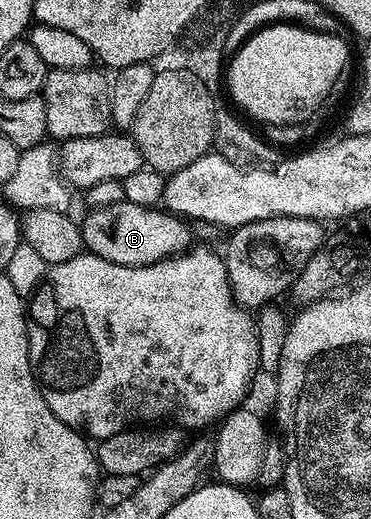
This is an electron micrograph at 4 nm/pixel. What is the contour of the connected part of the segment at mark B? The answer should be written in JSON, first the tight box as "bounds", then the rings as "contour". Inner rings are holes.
{"bounds":[81,201,191,267],"contour":[[[125,201],[116,205],[93,208],[86,220],[81,220],[82,245],[91,255],[104,257],[116,265],[143,267],[172,255],[180,255],[191,246],[191,224],[158,207],[141,207]]]}

